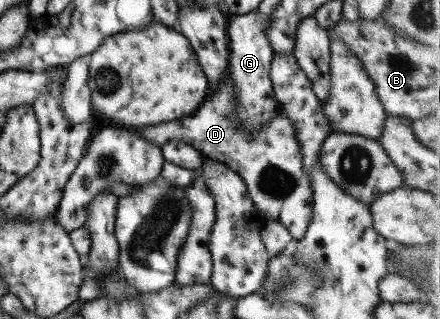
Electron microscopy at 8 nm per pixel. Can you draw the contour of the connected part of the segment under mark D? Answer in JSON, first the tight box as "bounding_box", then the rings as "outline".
{"bounding_box":[139,75,314,240],"outline":[[[228,75],[213,93],[209,92],[195,115],[145,127],[139,131],[139,136],[151,139],[159,146],[169,139],[183,141],[203,155],[227,164],[242,177],[258,213],[283,224],[295,240],[303,239],[311,221],[314,201],[312,184],[303,170],[303,154],[292,122],[279,105],[275,116],[262,125],[262,129],[252,132],[234,123],[235,109],[235,84]]]}

